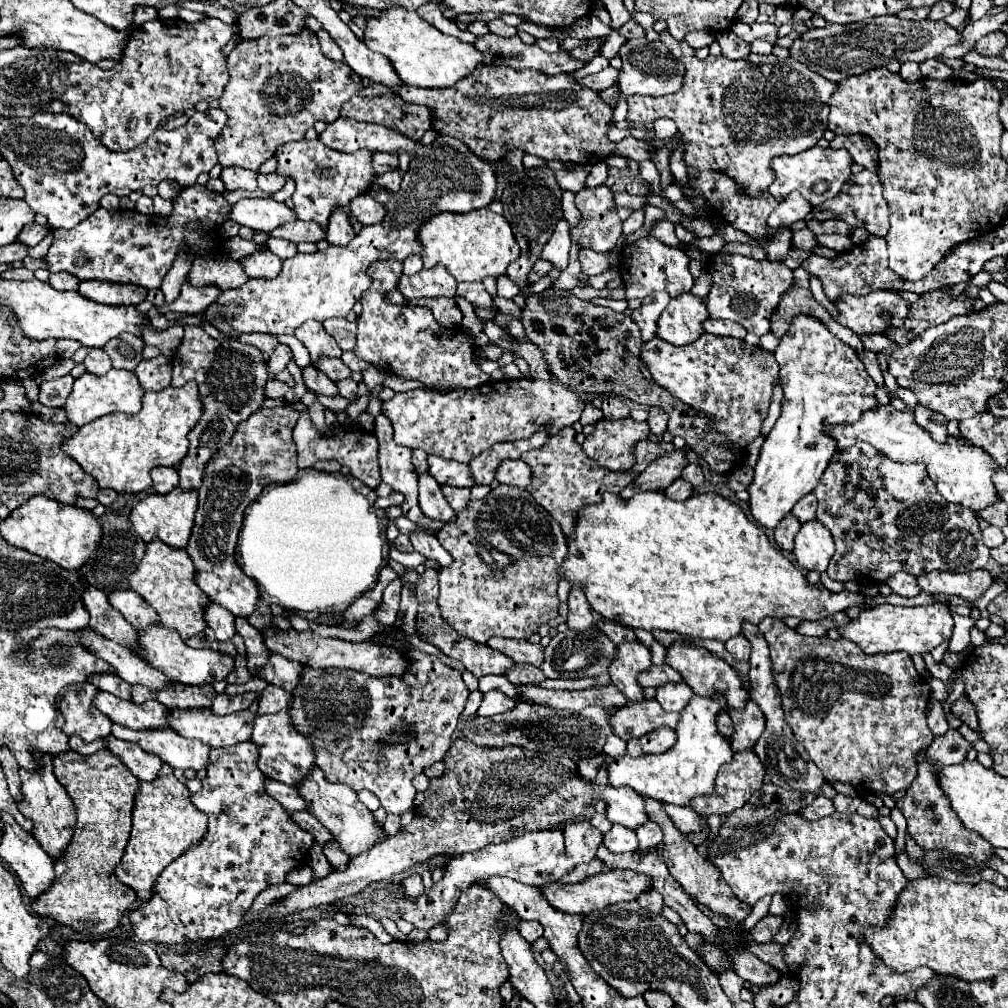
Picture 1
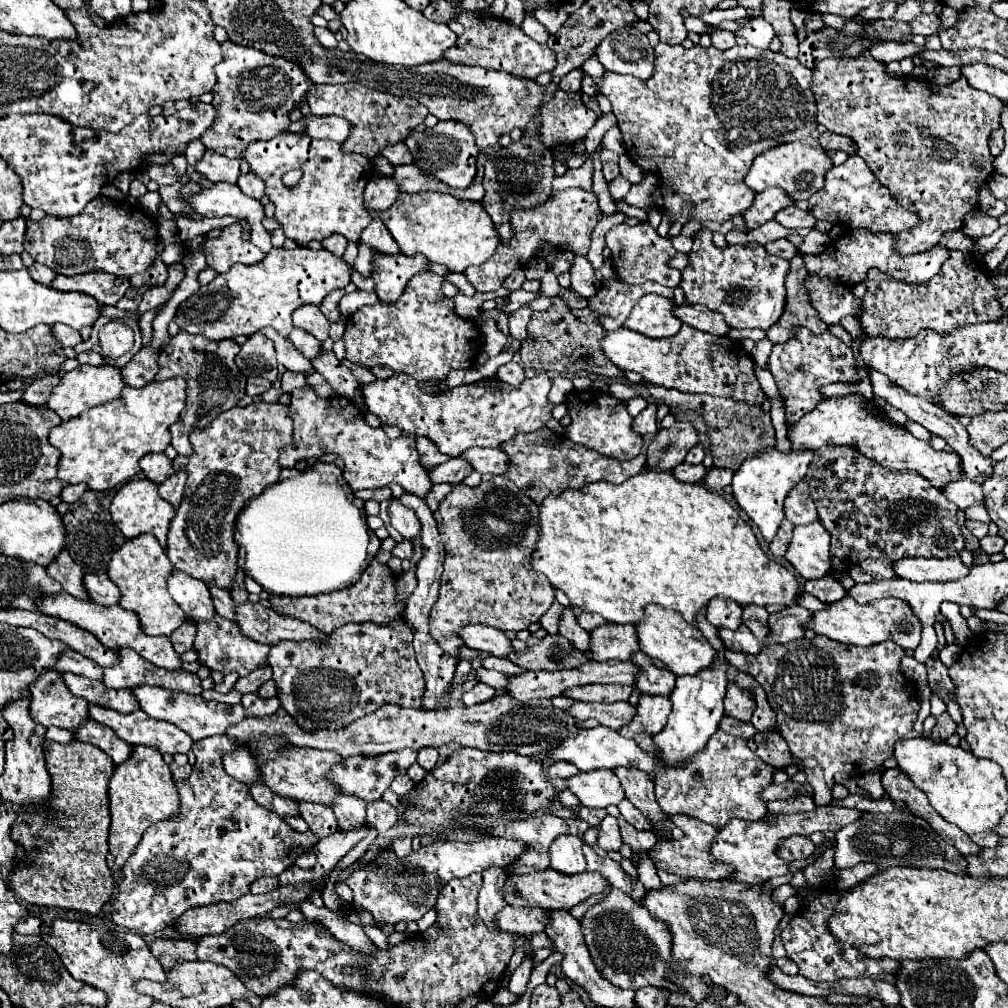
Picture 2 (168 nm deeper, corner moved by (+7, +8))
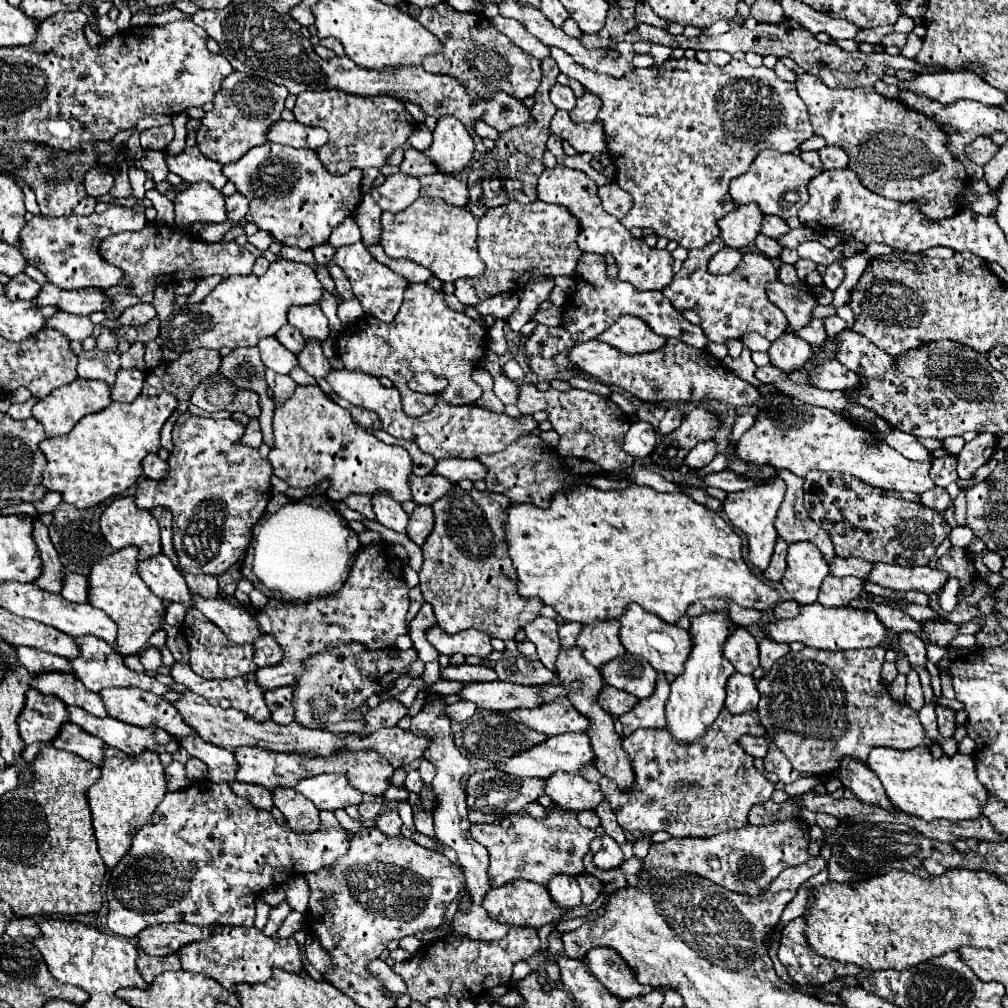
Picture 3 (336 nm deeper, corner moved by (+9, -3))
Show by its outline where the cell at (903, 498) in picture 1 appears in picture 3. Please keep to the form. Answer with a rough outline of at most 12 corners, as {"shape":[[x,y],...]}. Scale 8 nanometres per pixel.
{"shape":[[810,471],[836,555],[928,565],[952,531],[920,495]]}

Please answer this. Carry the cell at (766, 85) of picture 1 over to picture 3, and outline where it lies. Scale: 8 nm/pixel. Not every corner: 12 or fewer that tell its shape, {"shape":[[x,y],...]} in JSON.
{"shape":[[666,59],[616,79],[602,101],[620,223],[684,249],[730,181],[814,135],[774,69]]}

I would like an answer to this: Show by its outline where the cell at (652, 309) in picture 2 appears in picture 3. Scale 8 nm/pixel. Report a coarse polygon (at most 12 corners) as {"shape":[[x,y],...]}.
{"shape":[[620,317],[600,341],[622,353],[652,353],[664,347],[648,323]]}

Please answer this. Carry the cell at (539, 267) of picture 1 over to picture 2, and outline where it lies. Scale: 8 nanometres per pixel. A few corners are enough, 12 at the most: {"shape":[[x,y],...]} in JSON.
{"shape":[[516,268],[506,280],[504,288],[514,292],[526,280],[524,270]]}

